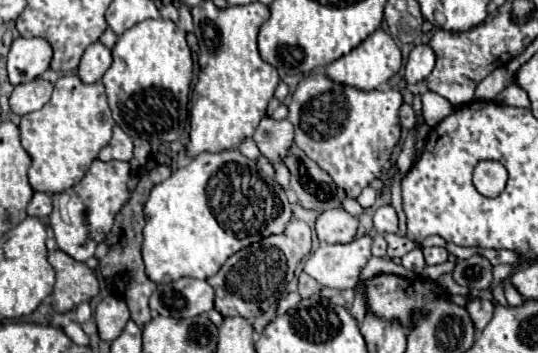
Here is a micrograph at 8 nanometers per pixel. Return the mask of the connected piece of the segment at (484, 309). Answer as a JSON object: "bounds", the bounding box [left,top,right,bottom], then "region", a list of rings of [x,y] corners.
{"bounds":[465,299,493,333],"region":[[[471,299],[469,303],[465,303],[465,309],[469,311],[469,317],[473,319],[477,333],[485,329],[485,325],[489,323],[489,319],[493,315],[493,305],[483,299]]]}

